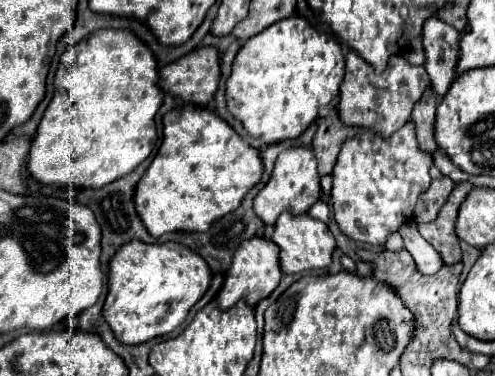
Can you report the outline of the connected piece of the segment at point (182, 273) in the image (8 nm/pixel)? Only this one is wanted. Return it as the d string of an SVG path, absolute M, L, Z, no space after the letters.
M127 242L109 262L109 292L103 304L103 318L121 344L143 344L183 324L191 306L209 288L209 282L209 266L183 244Z

